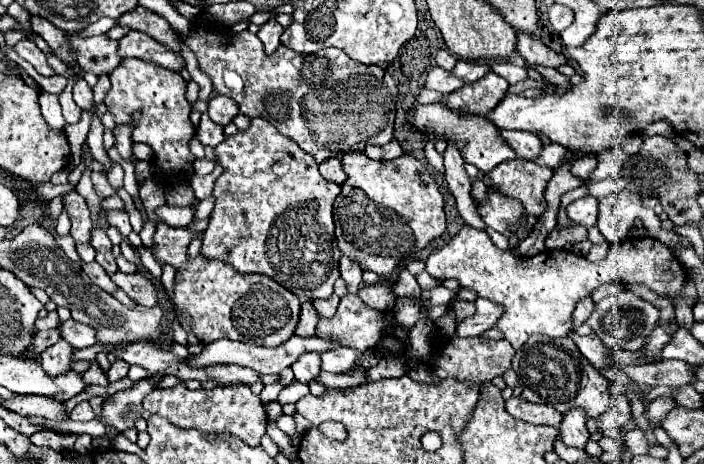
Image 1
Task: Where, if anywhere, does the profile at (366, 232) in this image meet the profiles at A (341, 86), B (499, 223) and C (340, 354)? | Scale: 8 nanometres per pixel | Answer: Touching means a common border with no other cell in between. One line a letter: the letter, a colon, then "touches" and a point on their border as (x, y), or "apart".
A: touches (351, 151)
B: apart
C: apart

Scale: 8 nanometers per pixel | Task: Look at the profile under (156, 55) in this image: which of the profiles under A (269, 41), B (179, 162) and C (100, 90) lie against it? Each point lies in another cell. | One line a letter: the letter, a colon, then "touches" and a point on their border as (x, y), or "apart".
A: apart
B: touches (153, 62)
C: apart

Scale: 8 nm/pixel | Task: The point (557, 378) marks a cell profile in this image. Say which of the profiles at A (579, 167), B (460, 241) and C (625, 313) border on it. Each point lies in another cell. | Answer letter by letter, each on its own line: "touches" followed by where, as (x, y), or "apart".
A: apart
B: touches (542, 335)
C: apart

